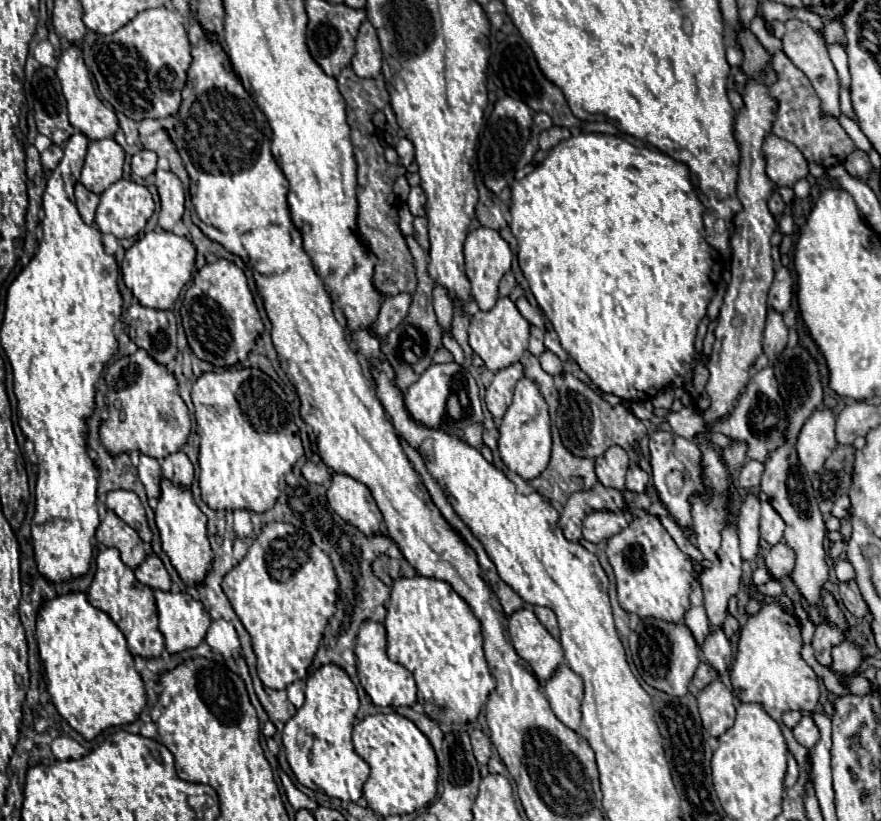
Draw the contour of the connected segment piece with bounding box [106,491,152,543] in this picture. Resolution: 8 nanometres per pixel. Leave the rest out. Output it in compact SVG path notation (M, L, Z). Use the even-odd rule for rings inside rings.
M110 491L106 495L106 507L114 511L122 521L138 531L144 543L152 541L152 531L146 521L146 511L140 497L134 491Z

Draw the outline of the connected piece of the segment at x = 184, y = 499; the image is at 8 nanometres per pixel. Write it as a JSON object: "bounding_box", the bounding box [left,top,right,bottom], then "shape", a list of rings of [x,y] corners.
{"bounding_box":[154,479,212,585],"shape":[[[162,479],[160,489],[162,491],[160,491],[154,513],[156,513],[156,525],[160,529],[160,537],[162,537],[162,547],[168,553],[178,575],[188,585],[200,583],[212,567],[212,551],[206,537],[206,515],[194,503],[192,491],[188,487],[174,485],[172,481]]]}

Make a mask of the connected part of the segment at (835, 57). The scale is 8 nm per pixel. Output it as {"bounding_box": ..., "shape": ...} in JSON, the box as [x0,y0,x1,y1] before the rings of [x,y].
{"bounding_box":[828,45,850,91],"shape":[[[838,45],[828,47],[828,51],[830,51],[830,59],[832,59],[832,63],[834,63],[836,71],[838,71],[840,85],[850,91],[850,71],[848,71],[848,57],[846,57],[846,51],[844,51],[844,49],[840,51]]]}

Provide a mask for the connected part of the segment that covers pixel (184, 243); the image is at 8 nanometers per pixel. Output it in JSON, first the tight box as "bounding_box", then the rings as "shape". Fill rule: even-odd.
{"bounding_box":[122,229,196,309],"shape":[[[154,229],[144,233],[128,251],[122,263],[124,283],[132,289],[134,297],[144,307],[154,309],[172,309],[182,287],[190,281],[196,261],[196,247],[186,237],[180,237],[172,231]]]}

